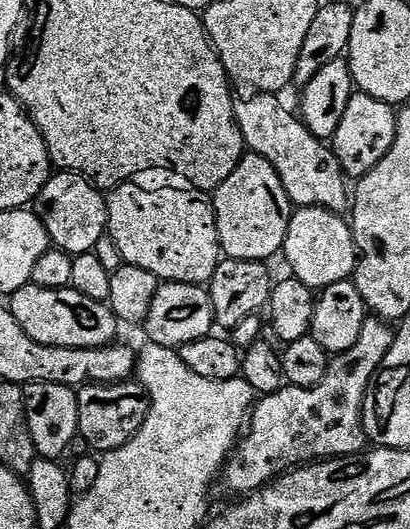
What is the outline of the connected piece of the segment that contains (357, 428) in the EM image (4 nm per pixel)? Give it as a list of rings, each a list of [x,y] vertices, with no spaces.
[[[372,314],[366,315],[359,342],[355,342],[351,350],[336,353],[330,359],[327,374],[319,386],[286,386],[275,394],[260,397],[254,403],[239,447],[225,462],[223,484],[225,480],[231,491],[241,492],[237,494],[257,492],[294,468],[366,451],[361,407],[367,386],[379,370],[387,350],[391,350],[394,335],[394,329],[386,321]]]

